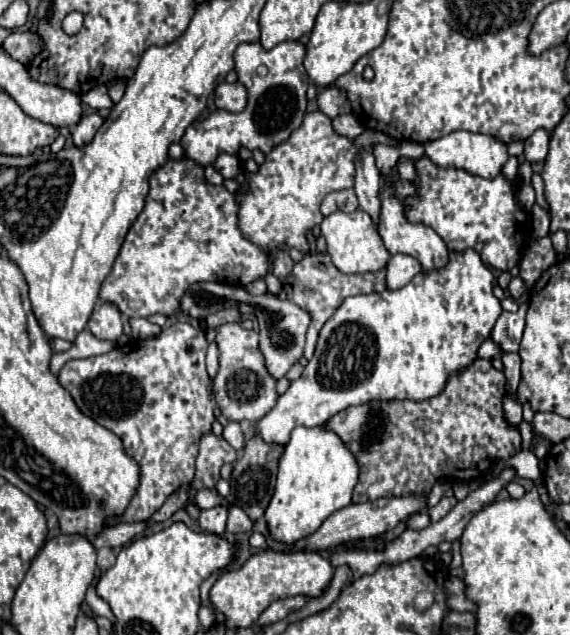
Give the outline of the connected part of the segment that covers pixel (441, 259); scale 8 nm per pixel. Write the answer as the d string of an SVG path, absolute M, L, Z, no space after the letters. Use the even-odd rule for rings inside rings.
M384 183L380 189L380 215L378 215L378 235L382 237L386 249L396 255L396 253L404 253L404 255L412 255L422 263L424 271L430 269L440 269L442 265L446 265L448 261L448 247L442 241L442 237L428 225L424 223L412 223L406 217L406 209L402 199L396 195L396 187L392 183Z

